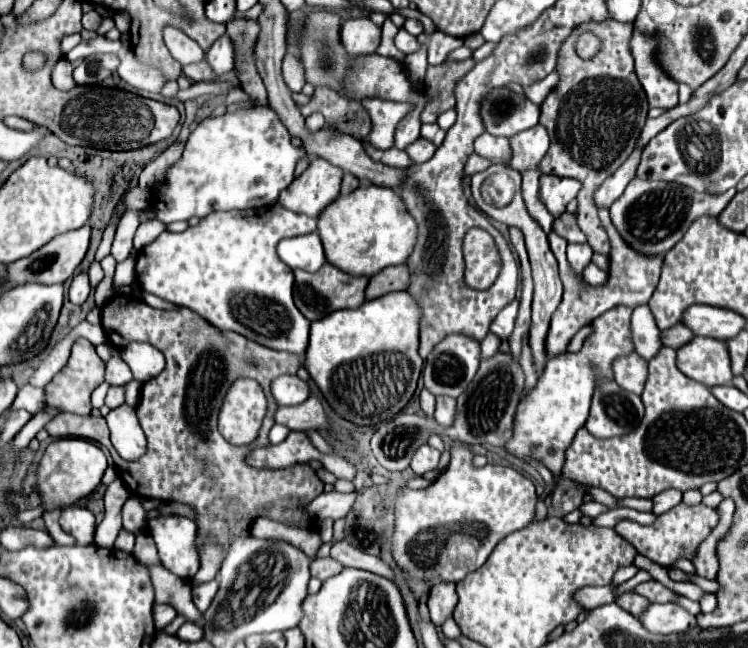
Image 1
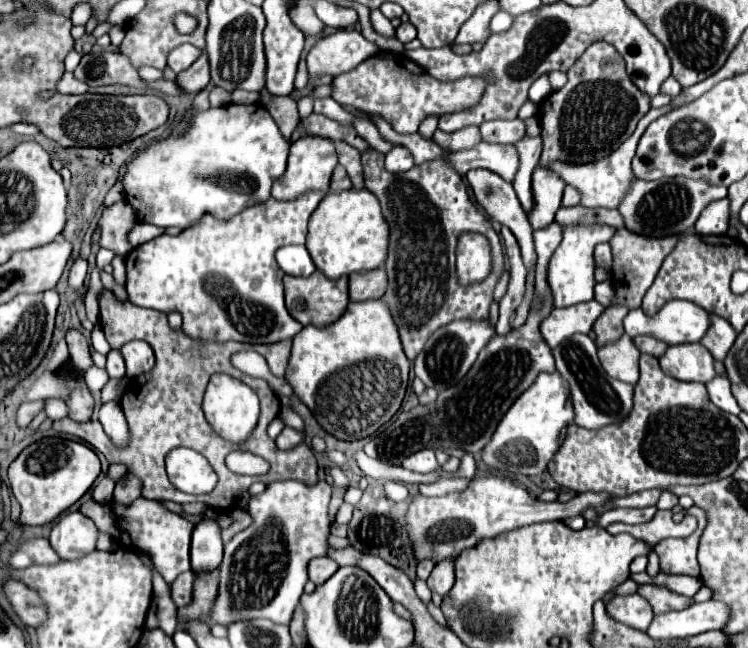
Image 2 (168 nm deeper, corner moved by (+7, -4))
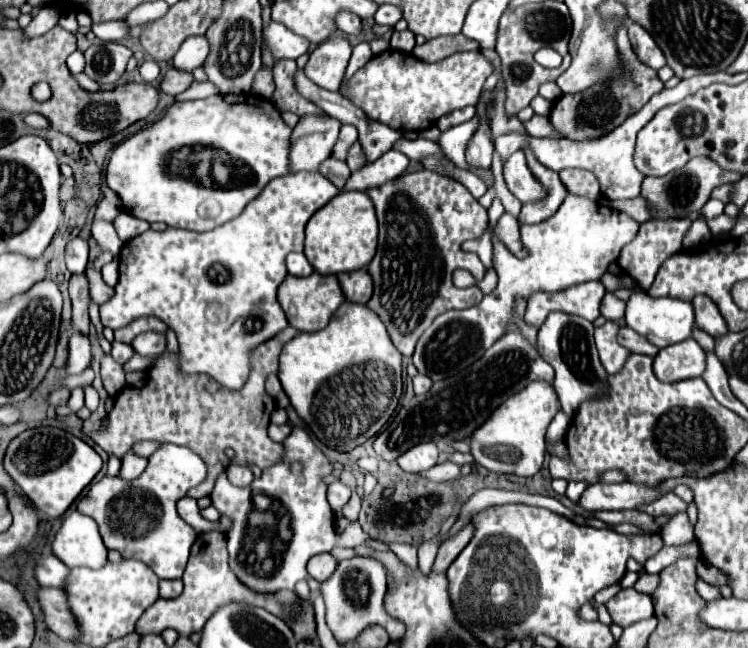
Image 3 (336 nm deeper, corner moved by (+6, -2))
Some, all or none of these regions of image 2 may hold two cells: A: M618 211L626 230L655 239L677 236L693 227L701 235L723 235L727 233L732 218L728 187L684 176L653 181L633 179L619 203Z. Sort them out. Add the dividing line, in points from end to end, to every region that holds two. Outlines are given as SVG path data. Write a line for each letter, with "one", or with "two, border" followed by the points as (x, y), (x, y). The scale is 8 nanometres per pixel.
A: two, border (727, 197), (715, 199), (697, 218), (694, 222), (694, 227)

